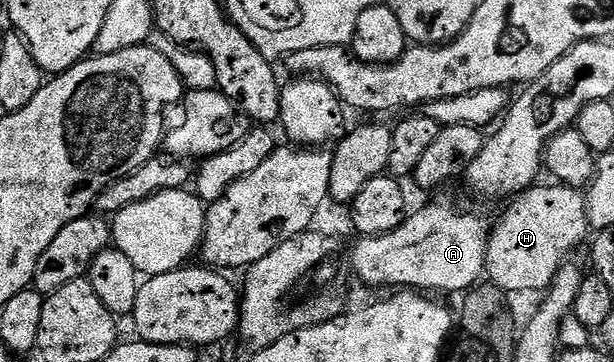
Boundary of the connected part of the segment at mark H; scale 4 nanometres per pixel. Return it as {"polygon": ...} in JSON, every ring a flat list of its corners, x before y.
{"polygon":[[549,182,543,188,531,186,509,201,506,213,493,225,486,251,485,275,503,292,540,290,545,293,556,278,570,251,585,238,591,226,585,195,566,184]]}

